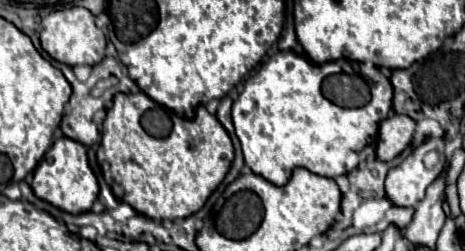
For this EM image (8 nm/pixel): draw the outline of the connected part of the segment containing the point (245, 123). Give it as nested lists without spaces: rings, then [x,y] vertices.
[[[279,52],[269,62],[261,66],[261,70],[251,76],[239,98],[233,102],[233,124],[235,124],[235,134],[241,142],[245,164],[259,176],[267,178],[275,186],[285,186],[291,172],[295,168],[307,168],[313,174],[327,176],[327,178],[337,178],[341,174],[351,172],[357,168],[359,162],[363,162],[367,156],[375,154],[377,146],[377,130],[379,124],[387,118],[391,110],[391,100],[393,100],[393,86],[391,82],[381,74],[381,70],[373,64],[359,64],[361,76],[371,76],[371,82],[375,82],[371,102],[363,108],[335,108],[335,104],[323,96],[321,85],[323,80],[332,74],[342,72],[344,59],[335,62],[316,64],[309,58],[295,54],[295,52]]]

